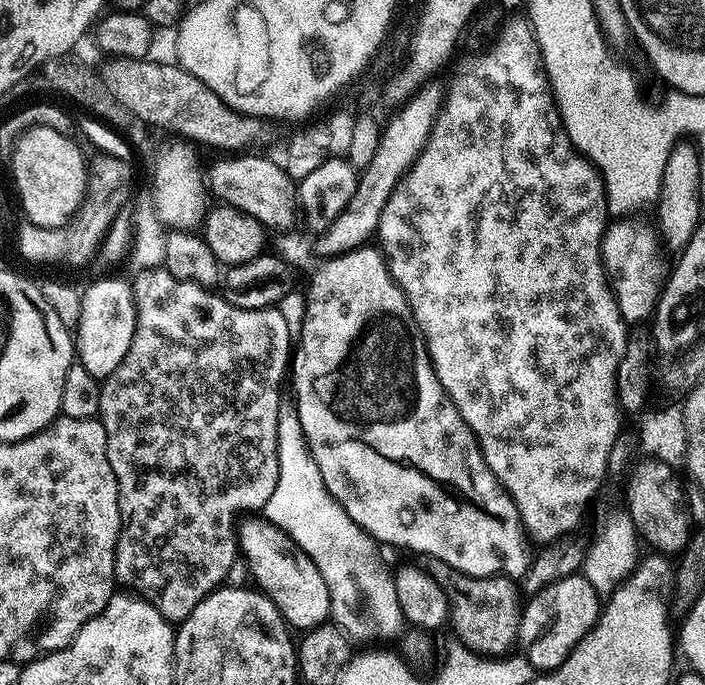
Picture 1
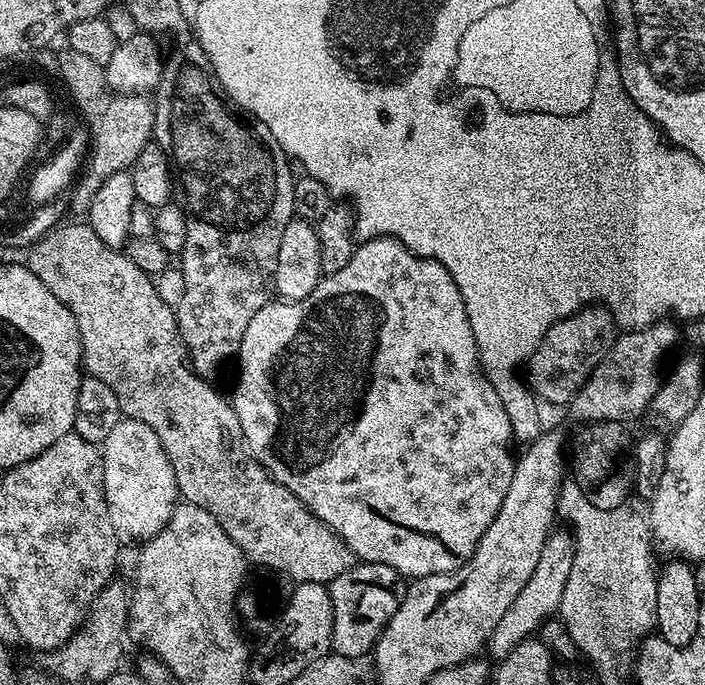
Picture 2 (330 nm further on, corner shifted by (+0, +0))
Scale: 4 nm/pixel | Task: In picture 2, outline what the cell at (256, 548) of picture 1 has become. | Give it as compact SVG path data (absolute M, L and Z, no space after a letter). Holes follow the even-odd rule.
M357 563L346 574L338 574L327 585L332 603L332 647L337 656L357 658L373 651L384 628L394 618L401 597L396 596L396 583L401 583L400 573L385 564Z

